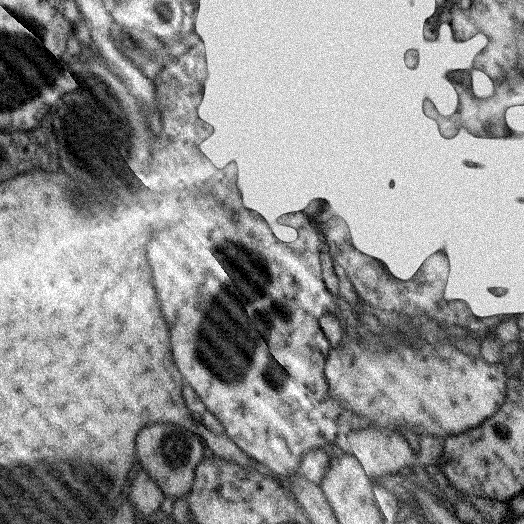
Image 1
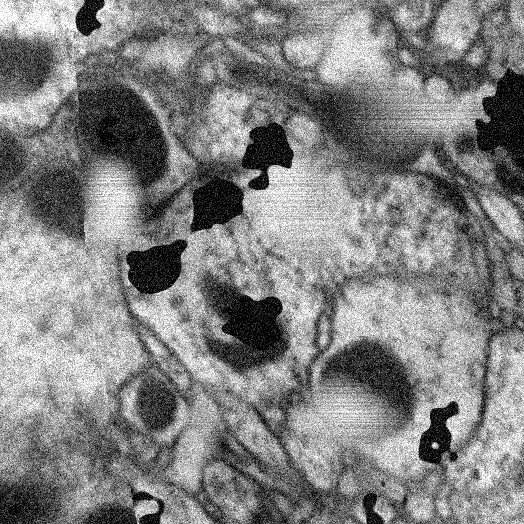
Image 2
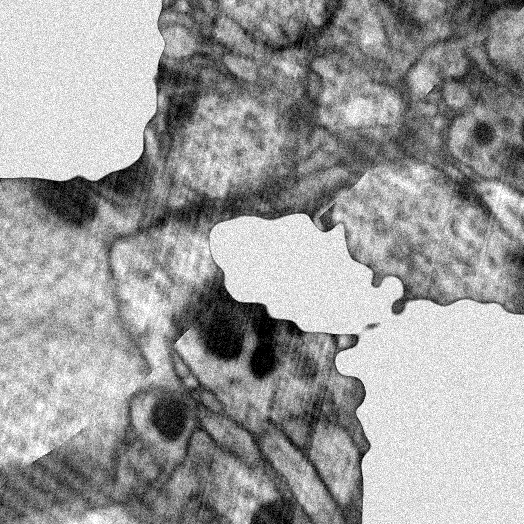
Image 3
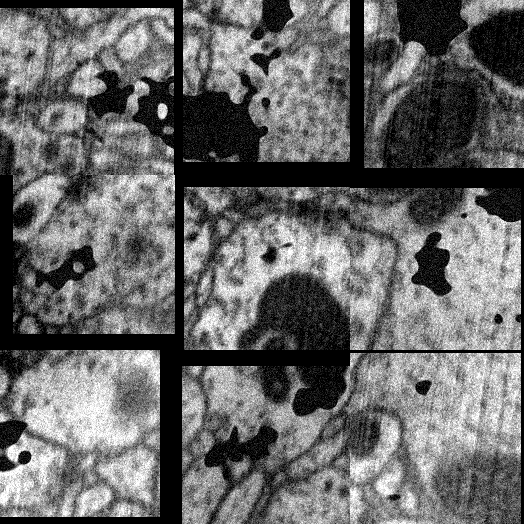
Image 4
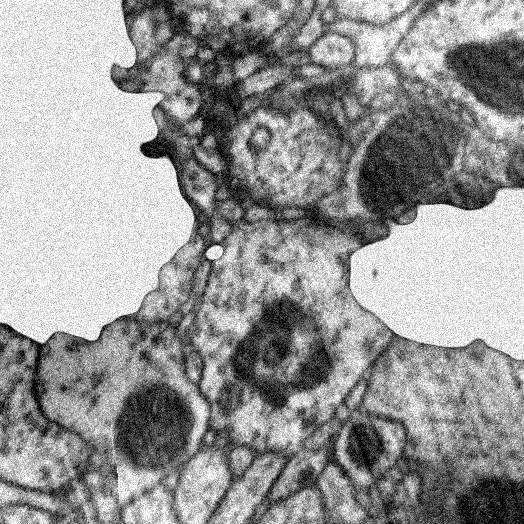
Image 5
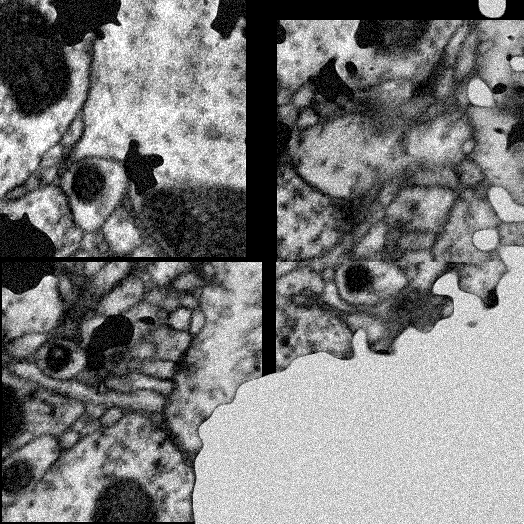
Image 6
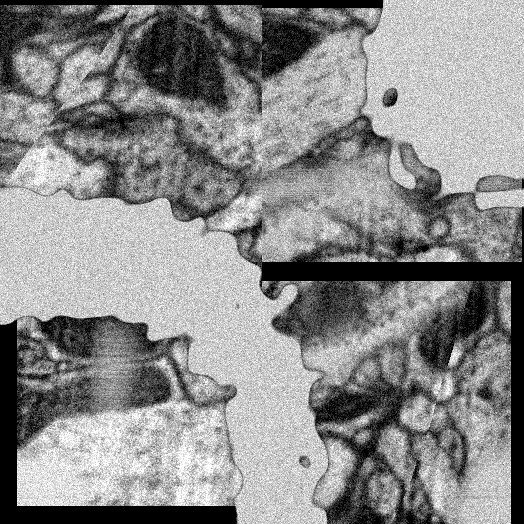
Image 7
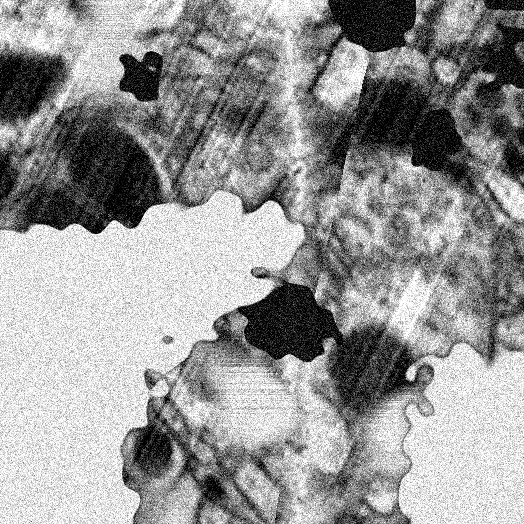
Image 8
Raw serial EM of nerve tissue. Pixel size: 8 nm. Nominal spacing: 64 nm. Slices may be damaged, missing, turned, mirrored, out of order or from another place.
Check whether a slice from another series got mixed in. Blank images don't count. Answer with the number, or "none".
7

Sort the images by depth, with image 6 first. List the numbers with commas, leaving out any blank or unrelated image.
6, 1, 4, 3, 5, 8, 2

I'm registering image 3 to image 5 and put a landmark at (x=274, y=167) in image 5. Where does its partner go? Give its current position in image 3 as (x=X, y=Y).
(x=238, y=157)

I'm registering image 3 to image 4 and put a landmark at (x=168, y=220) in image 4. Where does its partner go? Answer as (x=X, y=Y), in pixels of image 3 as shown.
(x=378, y=225)

